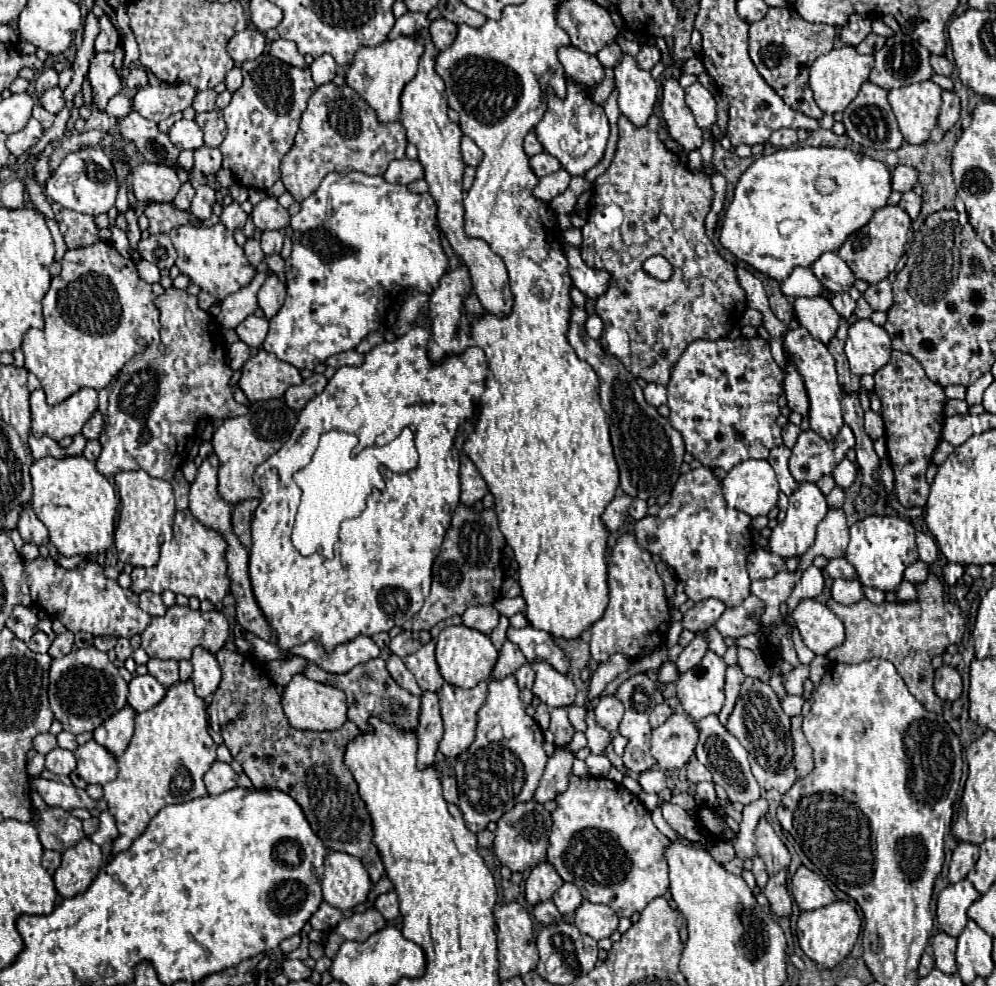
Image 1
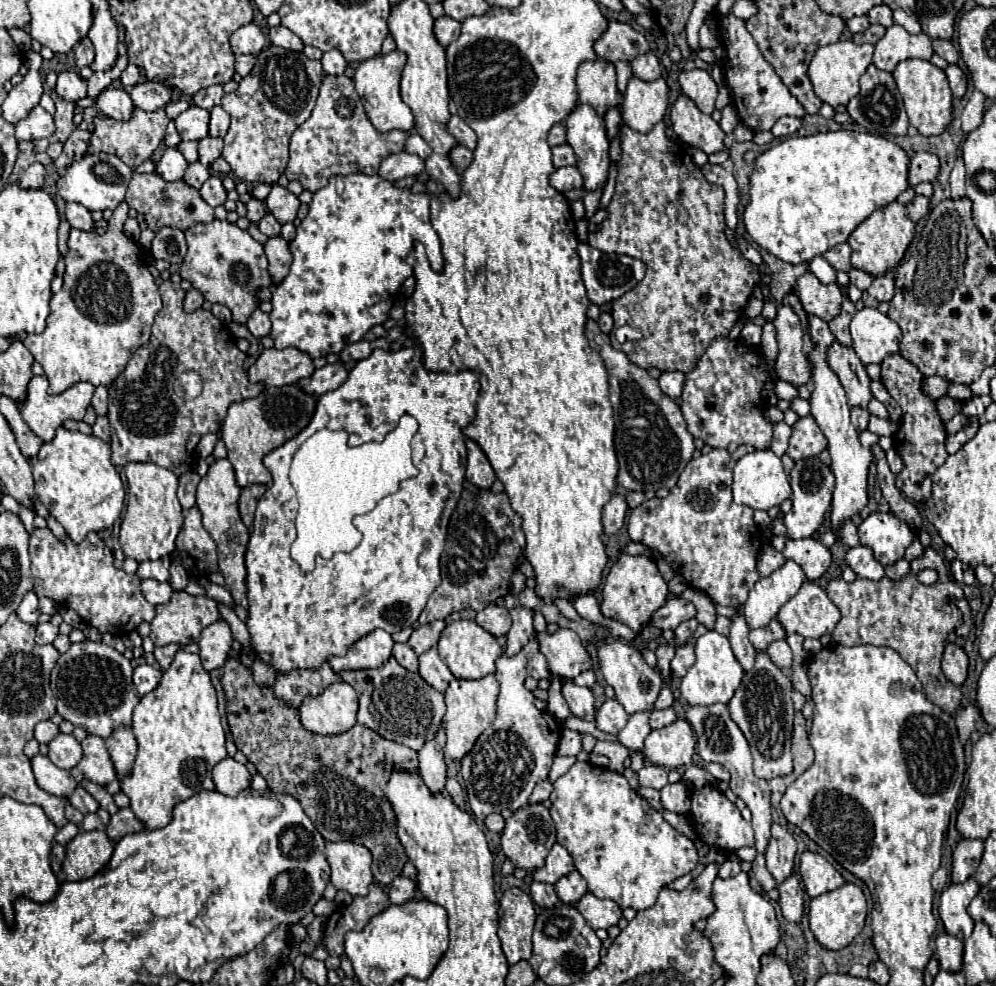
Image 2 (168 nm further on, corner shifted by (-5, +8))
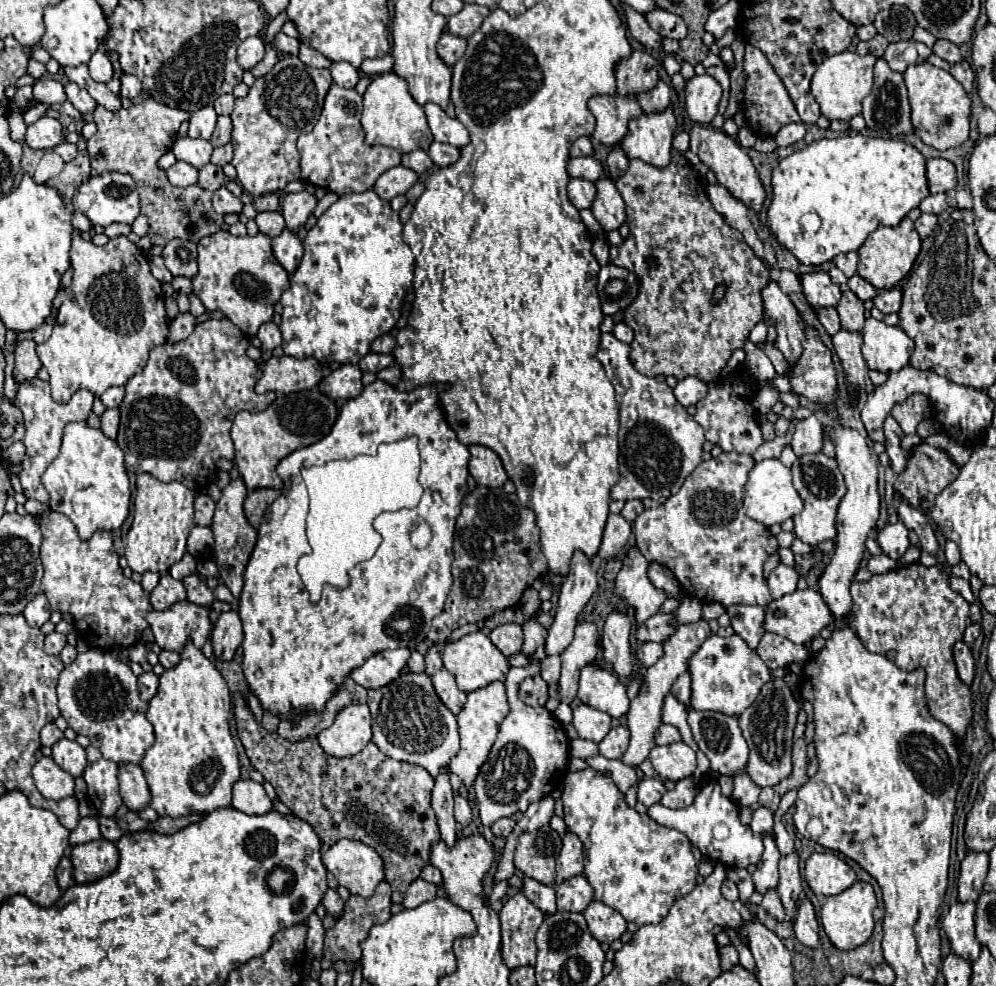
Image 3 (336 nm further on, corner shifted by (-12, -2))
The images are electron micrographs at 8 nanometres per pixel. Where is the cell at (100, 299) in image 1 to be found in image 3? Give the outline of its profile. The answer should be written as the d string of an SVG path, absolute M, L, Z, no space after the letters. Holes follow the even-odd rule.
M73 229L71 267L73 267L71 297L61 303L57 323L53 327L49 341L37 345L37 355L51 375L49 383L53 399L57 403L67 403L79 387L99 397L109 387L125 385L129 377L143 371L151 347L163 345L169 335L169 327L165 323L167 315L163 307L161 283L151 275L145 253L137 249L137 245L133 245L125 235L119 235L111 239L107 245L99 247L91 241L81 239L81 231Z

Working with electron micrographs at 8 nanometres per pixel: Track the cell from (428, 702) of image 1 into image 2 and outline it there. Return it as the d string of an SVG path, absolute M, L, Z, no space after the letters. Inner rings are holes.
M444 725L440 727L438 735L428 741L420 751L420 775L424 785L430 789L430 793L442 793L444 783L446 783L446 763L444 763L444 745L446 745L446 735L444 735Z

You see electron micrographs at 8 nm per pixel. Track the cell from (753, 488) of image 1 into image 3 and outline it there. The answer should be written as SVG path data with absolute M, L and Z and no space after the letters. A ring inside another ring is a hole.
M765 459L761 463L755 463L755 467L749 471L749 479L745 483L743 505L745 505L747 515L751 519L763 523L765 527L783 523L785 519L797 515L803 509L803 501L791 483L791 471L779 459Z

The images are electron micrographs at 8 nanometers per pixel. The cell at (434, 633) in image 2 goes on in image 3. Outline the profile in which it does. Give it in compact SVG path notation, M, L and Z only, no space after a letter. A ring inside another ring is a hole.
M439 641L439 643L433 643L429 647L429 651L425 655L425 665L427 665L425 673L427 675L433 675L435 671L439 671L443 667L443 663L441 663L441 651L443 651L445 645L447 645L447 641Z

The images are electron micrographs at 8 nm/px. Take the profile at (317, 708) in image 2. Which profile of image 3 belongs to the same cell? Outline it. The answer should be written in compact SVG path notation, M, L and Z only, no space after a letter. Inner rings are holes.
M353 703L341 709L331 727L319 735L319 745L333 757L351 757L359 753L371 739L371 713L363 703Z

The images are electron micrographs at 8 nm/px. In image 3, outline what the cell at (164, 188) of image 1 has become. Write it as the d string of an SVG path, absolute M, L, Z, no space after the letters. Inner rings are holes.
M177 161L167 169L167 177L175 187L189 187L197 183L197 169L185 161Z

